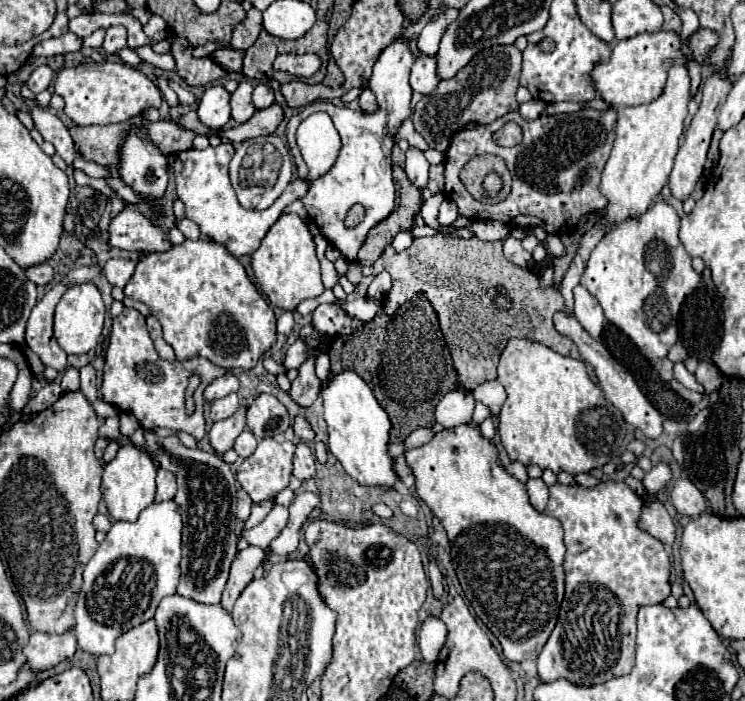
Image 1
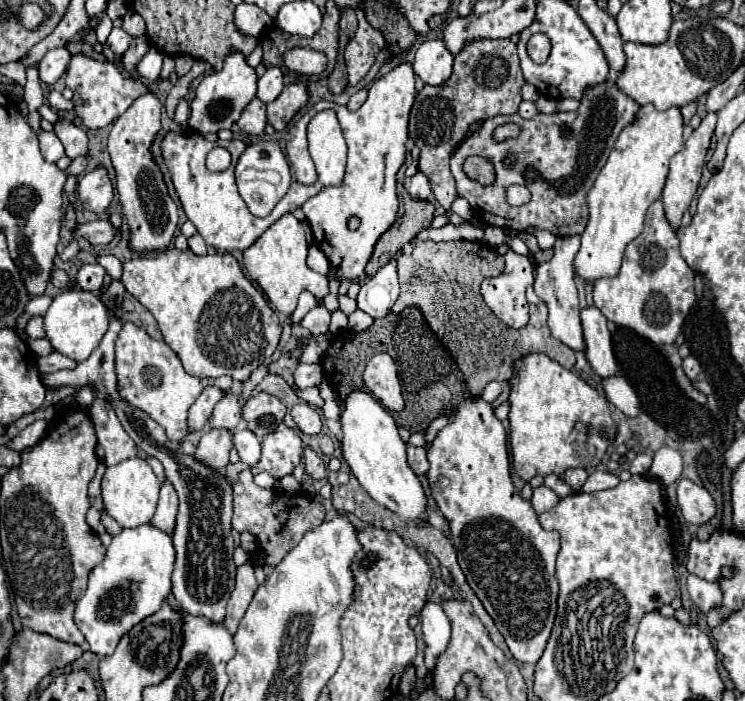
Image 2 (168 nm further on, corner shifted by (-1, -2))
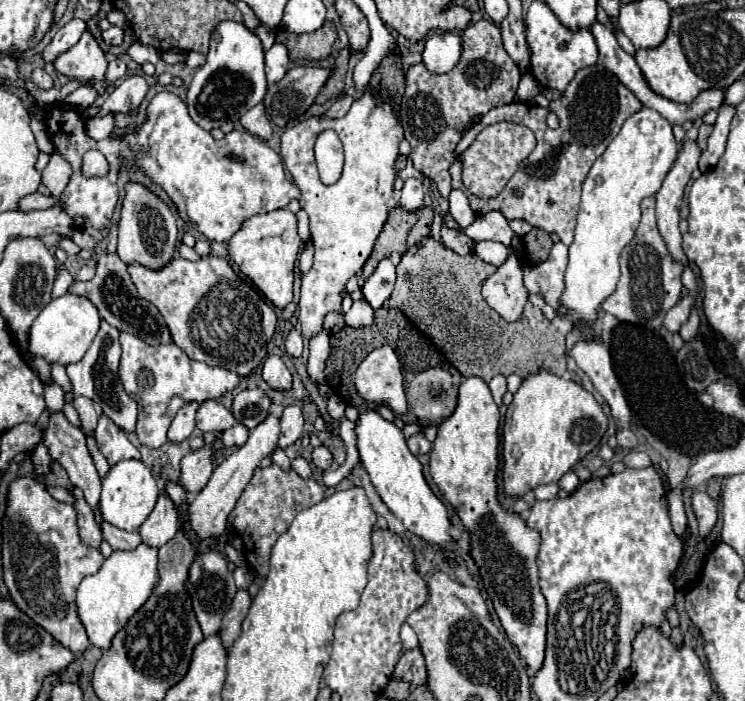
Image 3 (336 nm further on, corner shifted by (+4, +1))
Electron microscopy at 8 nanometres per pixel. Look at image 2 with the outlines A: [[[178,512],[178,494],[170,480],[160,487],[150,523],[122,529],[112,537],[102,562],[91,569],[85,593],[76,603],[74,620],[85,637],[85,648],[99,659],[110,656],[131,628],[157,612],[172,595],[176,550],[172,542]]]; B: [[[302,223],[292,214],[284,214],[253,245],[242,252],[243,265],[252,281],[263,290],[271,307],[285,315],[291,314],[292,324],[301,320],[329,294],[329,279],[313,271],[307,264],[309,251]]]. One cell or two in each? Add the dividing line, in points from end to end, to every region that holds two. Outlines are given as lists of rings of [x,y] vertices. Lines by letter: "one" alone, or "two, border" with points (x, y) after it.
A: two, border (149, 523), (160, 528), (171, 535)
B: two, border (322, 300), (312, 292), (305, 290), (297, 298), (294, 310), (290, 313)

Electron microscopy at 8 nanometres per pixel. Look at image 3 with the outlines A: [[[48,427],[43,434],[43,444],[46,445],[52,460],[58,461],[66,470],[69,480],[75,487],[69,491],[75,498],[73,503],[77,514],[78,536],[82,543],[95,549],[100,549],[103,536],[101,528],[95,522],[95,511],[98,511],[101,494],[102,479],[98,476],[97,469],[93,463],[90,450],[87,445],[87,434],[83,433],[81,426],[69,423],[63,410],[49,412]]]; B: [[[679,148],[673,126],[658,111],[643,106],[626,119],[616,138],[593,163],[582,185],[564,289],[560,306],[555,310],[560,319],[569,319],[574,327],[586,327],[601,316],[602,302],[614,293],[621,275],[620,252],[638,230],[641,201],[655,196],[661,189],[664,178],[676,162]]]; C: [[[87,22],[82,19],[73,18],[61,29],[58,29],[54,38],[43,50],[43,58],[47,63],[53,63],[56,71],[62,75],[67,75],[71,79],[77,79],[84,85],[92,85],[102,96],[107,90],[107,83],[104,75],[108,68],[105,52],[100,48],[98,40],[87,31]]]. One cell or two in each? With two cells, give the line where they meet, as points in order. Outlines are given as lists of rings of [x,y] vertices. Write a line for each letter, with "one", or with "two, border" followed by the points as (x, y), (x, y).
A: two, border (75, 487), (80, 490), (84, 499), (94, 511)
B: one
C: two, border (86, 29), (77, 41), (71, 47), (64, 50), (53, 62)

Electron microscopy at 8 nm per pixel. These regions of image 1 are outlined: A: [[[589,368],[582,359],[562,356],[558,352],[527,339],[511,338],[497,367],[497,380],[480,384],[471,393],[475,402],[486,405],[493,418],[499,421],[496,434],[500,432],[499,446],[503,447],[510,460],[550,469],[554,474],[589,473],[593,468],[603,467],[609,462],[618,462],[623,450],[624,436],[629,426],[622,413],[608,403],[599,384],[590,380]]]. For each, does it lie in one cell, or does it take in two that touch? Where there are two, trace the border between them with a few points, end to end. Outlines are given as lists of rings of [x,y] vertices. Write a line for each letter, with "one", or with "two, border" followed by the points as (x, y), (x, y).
A: two, border (496, 381), (504, 388), (506, 396), (495, 418)

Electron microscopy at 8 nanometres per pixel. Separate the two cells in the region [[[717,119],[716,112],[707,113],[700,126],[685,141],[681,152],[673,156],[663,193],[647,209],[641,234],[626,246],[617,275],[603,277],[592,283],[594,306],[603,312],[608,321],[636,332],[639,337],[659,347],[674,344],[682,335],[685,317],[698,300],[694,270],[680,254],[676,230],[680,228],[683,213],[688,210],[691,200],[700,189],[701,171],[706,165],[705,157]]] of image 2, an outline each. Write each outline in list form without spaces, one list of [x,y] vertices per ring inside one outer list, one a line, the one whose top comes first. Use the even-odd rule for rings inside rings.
[[[716,112],[707,113],[707,116],[701,120],[700,126],[694,129],[693,134],[685,141],[681,152],[675,154],[670,161],[670,170],[660,200],[662,200],[666,216],[675,230],[680,228],[683,213],[688,210],[691,200],[693,200],[695,193],[700,189],[701,171],[706,165],[705,157],[707,156],[707,150],[709,150],[711,137],[714,136],[717,119],[718,114]]]
[[[657,199],[647,209],[644,229],[626,246],[617,275],[595,280],[592,286],[594,306],[603,312],[608,321],[611,320],[617,326],[632,330],[639,337],[646,338],[648,342],[659,347],[674,344],[682,335],[685,317],[689,315],[691,307],[698,300],[694,286],[694,270],[688,266],[680,254],[679,237],[666,216],[662,200]]]

